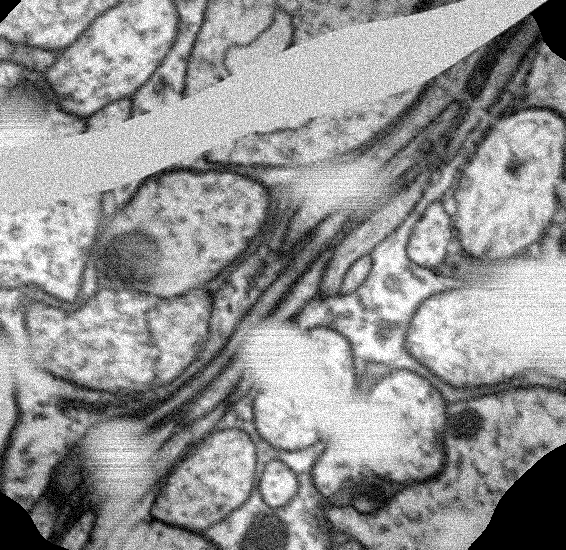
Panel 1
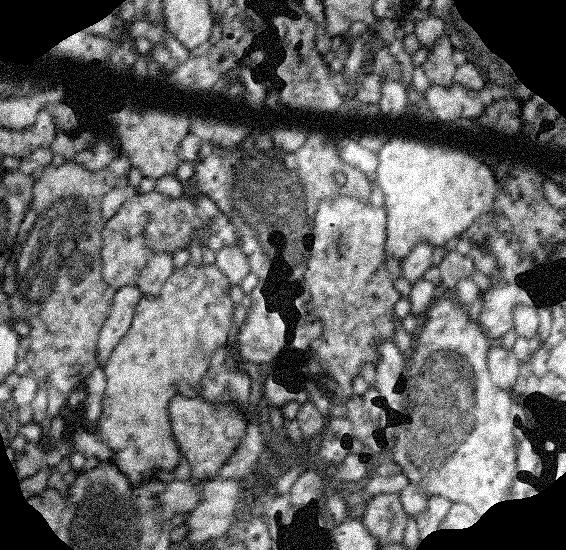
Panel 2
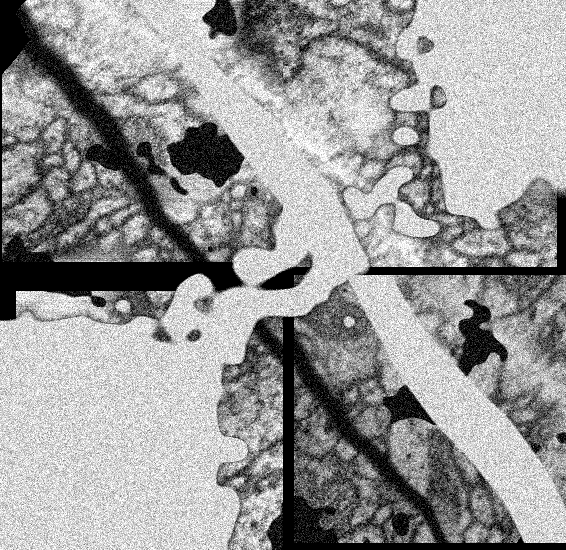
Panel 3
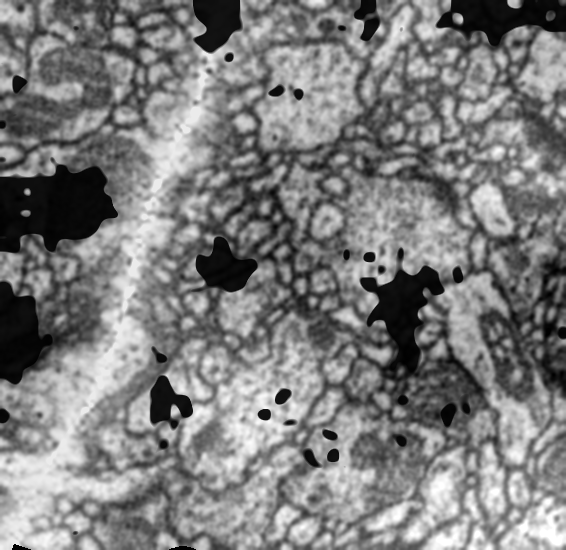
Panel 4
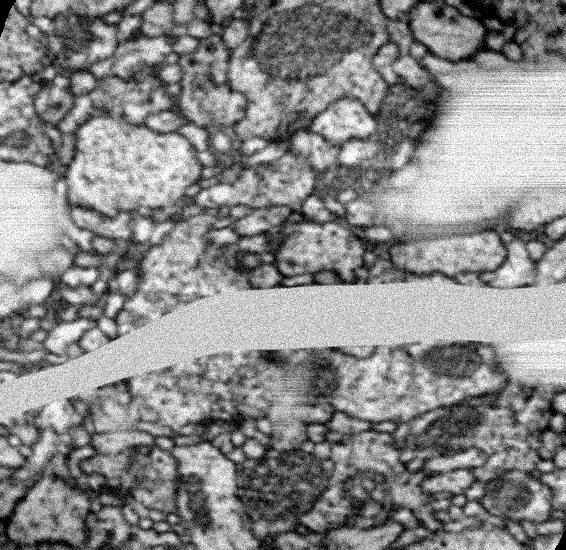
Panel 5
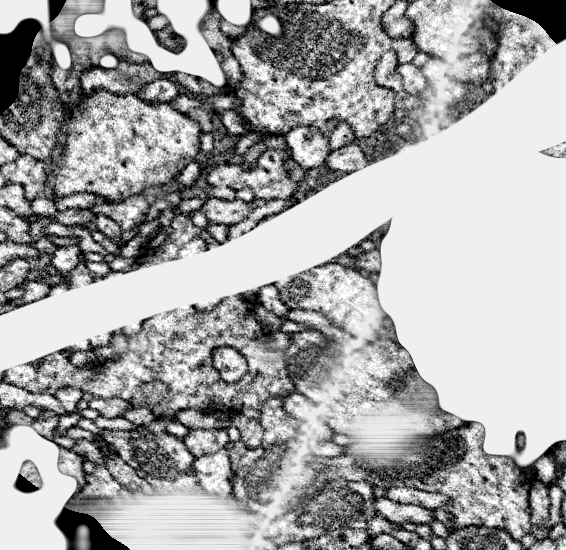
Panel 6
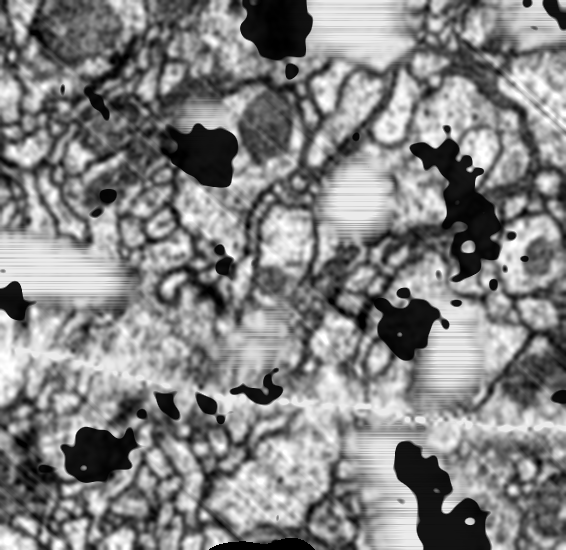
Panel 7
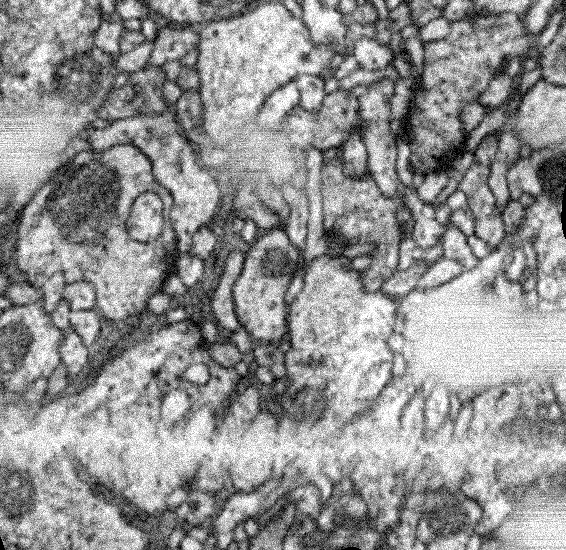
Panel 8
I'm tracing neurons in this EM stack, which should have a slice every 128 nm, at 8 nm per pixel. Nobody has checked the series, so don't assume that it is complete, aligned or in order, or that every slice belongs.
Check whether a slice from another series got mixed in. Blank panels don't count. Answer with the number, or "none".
1

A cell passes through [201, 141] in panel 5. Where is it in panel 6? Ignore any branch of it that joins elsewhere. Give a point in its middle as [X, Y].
[197, 112]

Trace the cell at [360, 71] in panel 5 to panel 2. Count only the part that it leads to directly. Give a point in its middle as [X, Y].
[456, 438]

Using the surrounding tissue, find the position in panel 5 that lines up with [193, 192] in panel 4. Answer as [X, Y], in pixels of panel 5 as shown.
[289, 138]

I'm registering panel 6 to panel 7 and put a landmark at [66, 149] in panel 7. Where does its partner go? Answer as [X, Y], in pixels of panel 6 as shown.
[275, 545]

